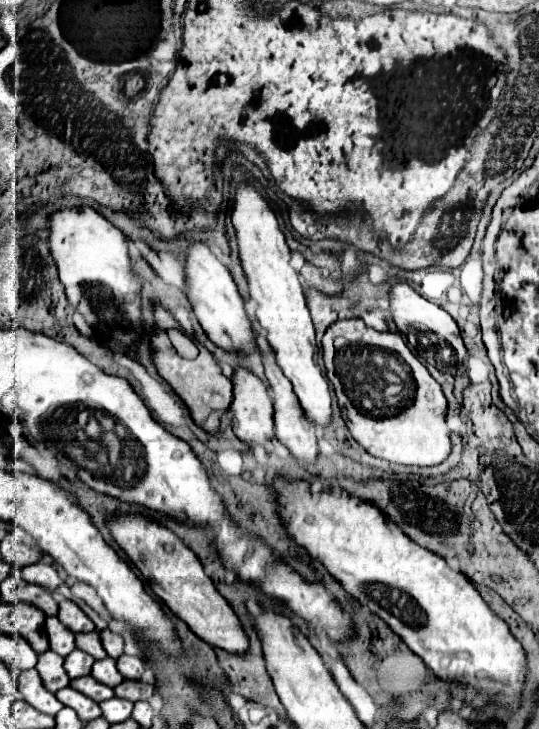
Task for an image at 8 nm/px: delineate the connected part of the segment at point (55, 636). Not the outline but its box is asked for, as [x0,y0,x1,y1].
[46,616,76,656]

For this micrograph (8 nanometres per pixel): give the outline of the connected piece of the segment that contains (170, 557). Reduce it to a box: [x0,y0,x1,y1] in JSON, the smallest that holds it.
[108,516,250,654]

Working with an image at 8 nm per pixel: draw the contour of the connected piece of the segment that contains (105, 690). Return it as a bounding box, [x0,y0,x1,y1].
[70,676,114,702]

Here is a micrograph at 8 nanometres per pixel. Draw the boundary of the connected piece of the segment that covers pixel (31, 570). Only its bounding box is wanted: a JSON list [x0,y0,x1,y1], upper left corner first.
[20,562,64,592]

